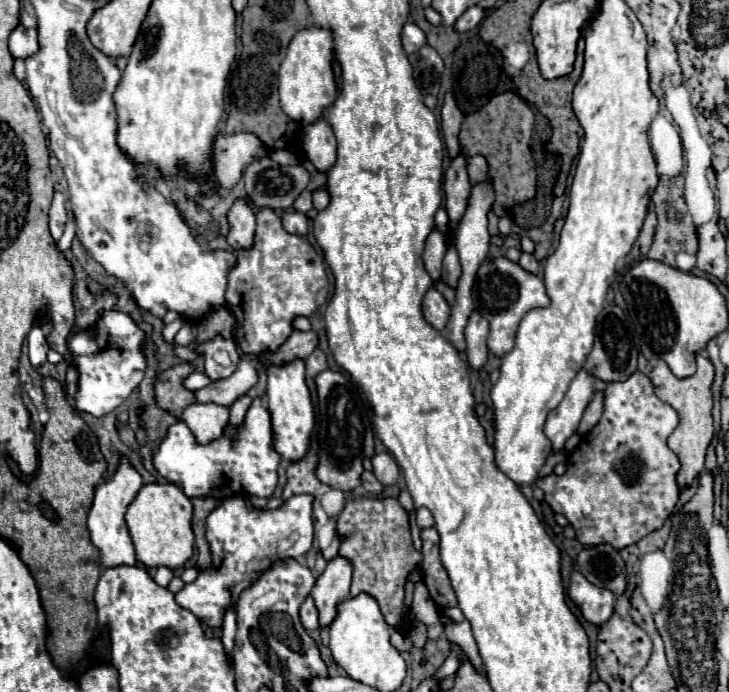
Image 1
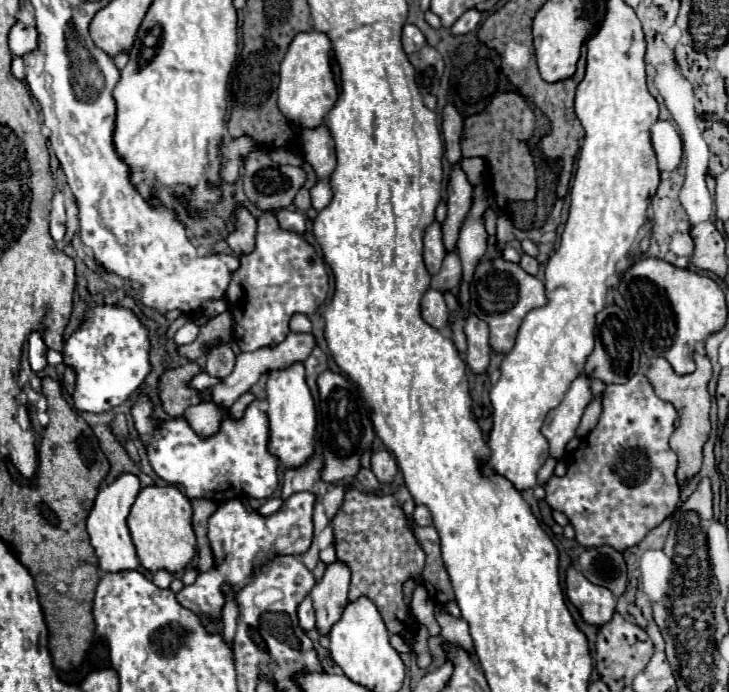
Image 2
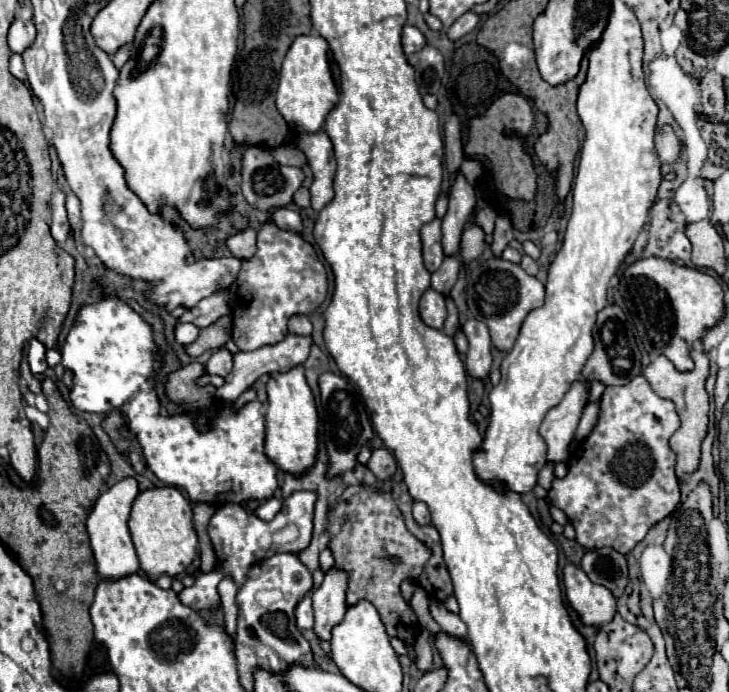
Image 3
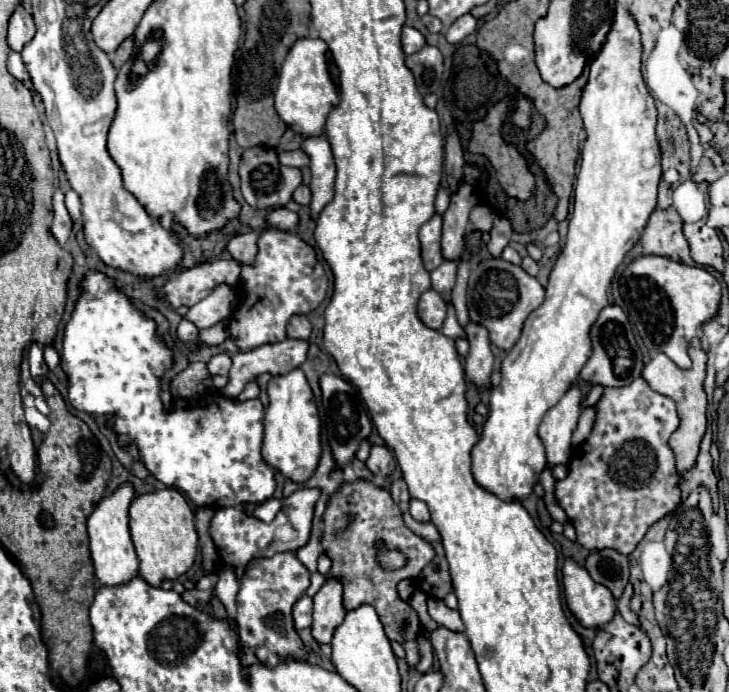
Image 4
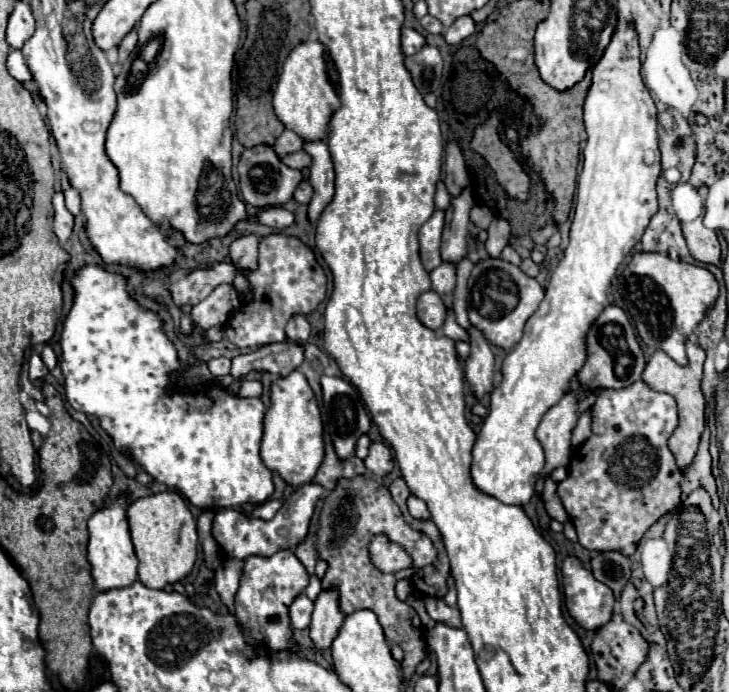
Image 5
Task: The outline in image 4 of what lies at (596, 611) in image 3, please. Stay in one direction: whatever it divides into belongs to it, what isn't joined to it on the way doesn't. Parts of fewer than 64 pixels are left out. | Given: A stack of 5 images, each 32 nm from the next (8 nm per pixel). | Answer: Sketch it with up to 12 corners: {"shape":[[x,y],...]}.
{"shape":[[574,560],[562,568],[566,604],[582,626],[598,628],[616,600]]}

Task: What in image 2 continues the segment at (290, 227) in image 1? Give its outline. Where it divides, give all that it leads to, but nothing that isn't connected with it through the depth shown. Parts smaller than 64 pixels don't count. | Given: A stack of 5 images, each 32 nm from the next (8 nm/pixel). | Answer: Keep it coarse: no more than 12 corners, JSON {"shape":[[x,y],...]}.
{"shape":[[280,210],[278,222],[294,234],[306,232],[302,212]]}

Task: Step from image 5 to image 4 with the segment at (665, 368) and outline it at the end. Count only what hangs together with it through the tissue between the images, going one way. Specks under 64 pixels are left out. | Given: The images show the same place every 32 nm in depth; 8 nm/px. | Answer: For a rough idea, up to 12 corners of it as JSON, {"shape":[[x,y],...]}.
{"shape":[[690,346],[692,368],[656,354],[644,366],[650,388],[676,402],[670,436],[678,474],[696,466],[706,432],[708,356]]}

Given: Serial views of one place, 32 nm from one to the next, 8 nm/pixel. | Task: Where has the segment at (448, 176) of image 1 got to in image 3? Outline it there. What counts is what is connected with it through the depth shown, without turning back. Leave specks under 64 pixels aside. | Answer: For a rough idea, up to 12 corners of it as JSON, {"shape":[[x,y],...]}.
{"shape":[[464,174],[448,192],[442,220],[442,246],[458,254],[460,234],[476,206]]}

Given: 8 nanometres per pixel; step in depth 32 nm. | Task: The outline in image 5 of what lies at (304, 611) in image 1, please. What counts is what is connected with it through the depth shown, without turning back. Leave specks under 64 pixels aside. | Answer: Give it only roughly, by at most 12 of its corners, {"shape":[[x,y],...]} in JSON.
{"shape":[[306,594],[290,606],[292,628],[308,628],[312,602]]}

